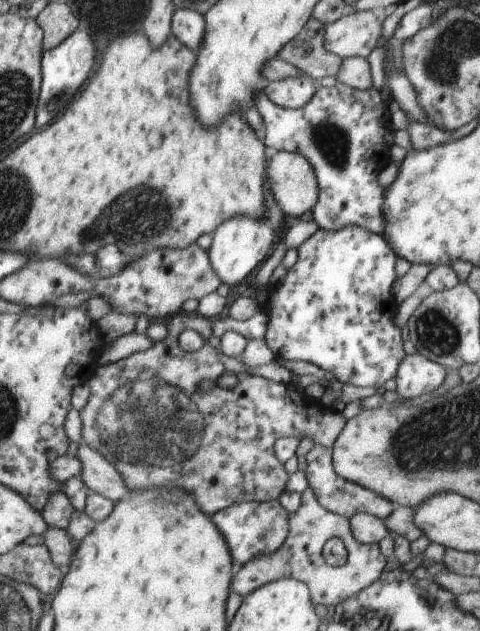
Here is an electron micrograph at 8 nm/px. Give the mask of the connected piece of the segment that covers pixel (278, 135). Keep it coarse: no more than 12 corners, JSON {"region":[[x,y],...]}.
{"region":[[319,86],[256,107],[266,153],[316,175],[313,221],[384,233],[385,91]]}

